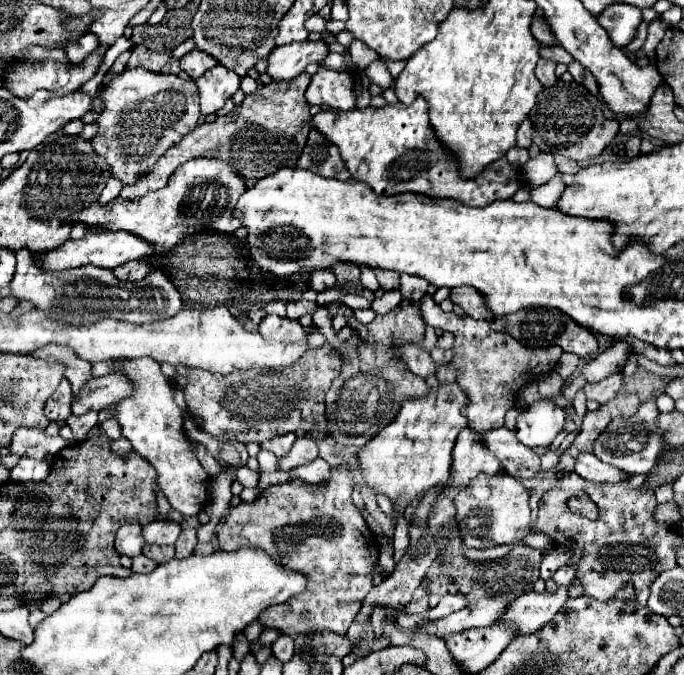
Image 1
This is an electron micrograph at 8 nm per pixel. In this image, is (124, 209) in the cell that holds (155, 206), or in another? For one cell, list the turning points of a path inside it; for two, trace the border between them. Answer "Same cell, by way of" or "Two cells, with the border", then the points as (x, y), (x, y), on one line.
Same cell, by way of (129, 216)

